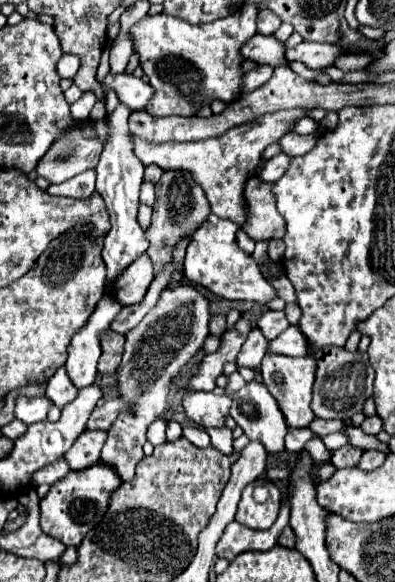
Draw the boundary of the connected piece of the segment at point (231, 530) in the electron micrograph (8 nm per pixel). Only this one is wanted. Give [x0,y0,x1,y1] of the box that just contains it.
[216,498,290,562]

